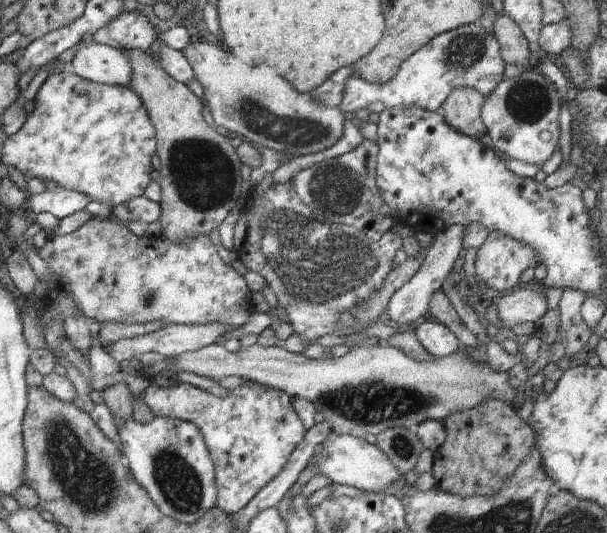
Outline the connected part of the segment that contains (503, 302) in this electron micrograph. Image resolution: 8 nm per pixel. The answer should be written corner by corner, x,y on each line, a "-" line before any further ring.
521,284
521,289
510,292
492,294
487,300
496,306
498,318
504,330
508,333
512,327
529,322
539,323
541,317
546,315
547,296
543,290
537,287
529,287
529,284

